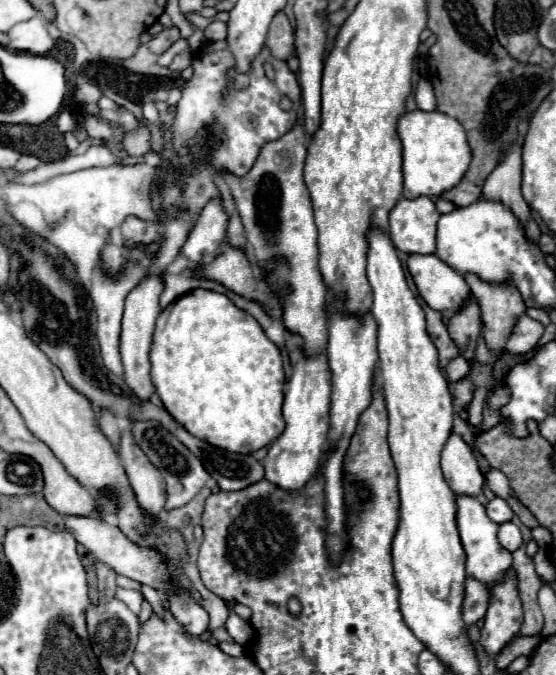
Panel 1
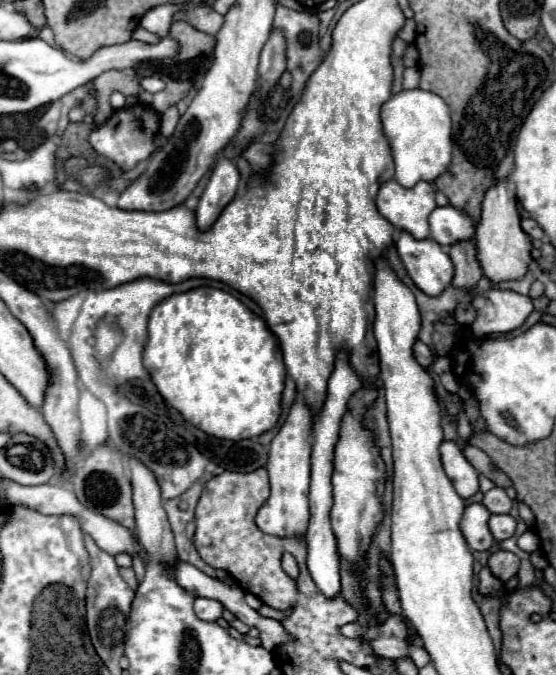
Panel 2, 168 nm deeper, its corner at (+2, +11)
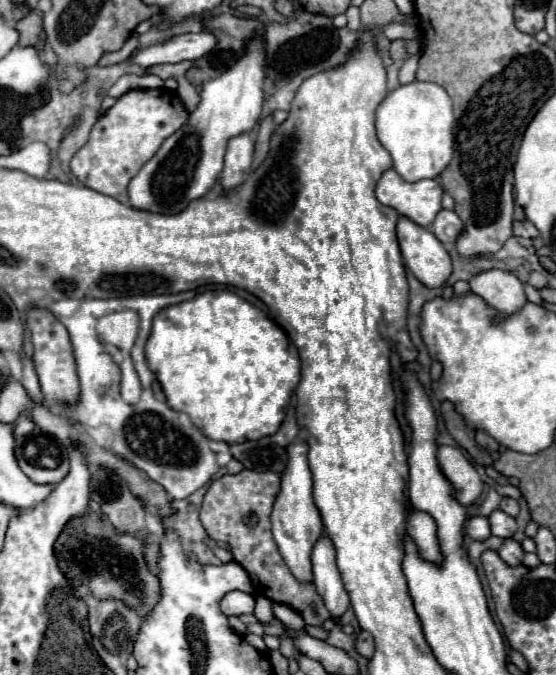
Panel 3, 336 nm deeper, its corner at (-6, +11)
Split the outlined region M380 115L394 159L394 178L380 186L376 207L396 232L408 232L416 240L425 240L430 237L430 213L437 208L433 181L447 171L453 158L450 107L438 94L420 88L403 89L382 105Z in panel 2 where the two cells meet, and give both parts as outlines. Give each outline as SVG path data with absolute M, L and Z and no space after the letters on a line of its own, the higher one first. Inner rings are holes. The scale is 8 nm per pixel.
M420 88L401 90L382 105L383 131L390 141L394 178L403 188L419 181L433 183L447 171L453 158L453 132L450 107L438 94Z
M389 180L380 186L375 204L396 232L408 232L416 240L425 240L430 237L430 213L437 208L435 195L430 182L419 181L412 188L403 188L396 180Z

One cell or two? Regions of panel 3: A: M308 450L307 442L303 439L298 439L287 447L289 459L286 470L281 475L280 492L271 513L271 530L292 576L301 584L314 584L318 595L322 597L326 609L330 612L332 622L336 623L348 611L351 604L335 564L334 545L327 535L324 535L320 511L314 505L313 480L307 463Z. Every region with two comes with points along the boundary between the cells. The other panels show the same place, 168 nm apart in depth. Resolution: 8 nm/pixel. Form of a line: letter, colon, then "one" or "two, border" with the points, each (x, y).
A: two, border (323, 535), (314, 544), (310, 554), (313, 582)

